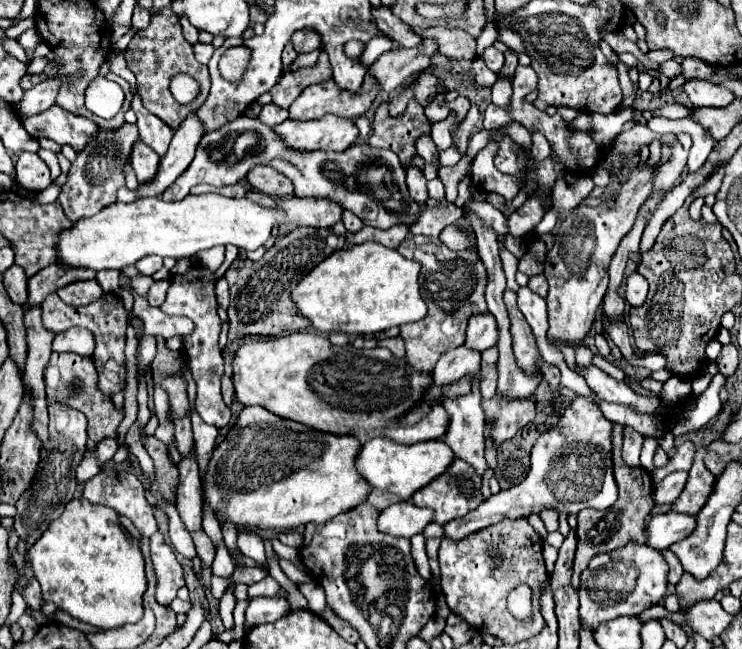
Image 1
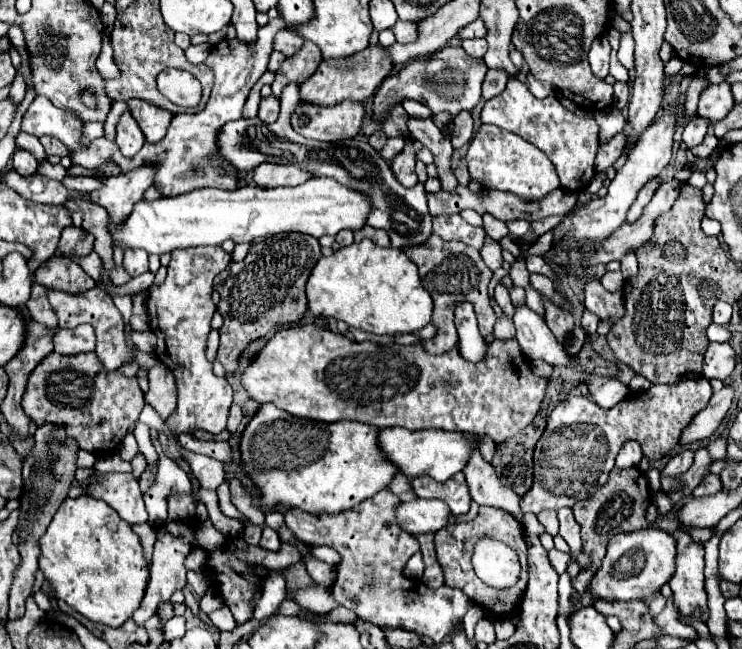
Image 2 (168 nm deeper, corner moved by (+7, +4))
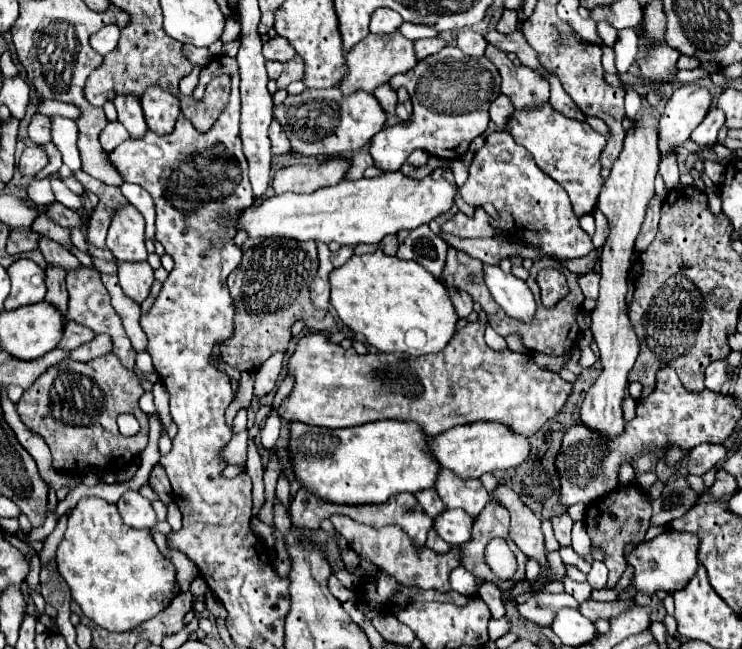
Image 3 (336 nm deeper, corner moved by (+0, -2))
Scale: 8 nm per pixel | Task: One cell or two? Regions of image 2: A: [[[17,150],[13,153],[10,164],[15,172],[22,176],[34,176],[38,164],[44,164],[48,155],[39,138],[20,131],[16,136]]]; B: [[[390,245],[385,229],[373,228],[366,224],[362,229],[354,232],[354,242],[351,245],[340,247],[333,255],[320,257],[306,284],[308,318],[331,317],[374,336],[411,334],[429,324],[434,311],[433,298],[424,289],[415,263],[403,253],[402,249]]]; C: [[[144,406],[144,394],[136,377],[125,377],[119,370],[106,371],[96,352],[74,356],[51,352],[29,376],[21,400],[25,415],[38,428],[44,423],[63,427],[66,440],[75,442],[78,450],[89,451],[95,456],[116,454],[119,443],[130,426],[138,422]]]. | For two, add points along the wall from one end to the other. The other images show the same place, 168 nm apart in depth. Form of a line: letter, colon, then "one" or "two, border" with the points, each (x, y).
A: two, border (17, 148), (27, 150), (38, 163)
B: two, border (353, 242), (357, 243), (363, 238), (368, 238), (378, 246), (389, 246)
C: one

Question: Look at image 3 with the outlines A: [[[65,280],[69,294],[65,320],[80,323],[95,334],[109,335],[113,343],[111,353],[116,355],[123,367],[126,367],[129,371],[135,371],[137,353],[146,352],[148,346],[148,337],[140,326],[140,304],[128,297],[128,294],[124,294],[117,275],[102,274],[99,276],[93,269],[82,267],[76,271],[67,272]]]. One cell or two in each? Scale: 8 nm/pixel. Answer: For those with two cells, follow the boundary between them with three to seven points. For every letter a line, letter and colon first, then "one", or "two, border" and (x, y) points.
A: two, border (101, 276), (101, 283), (110, 297), (111, 307), (119, 317), (128, 341), (137, 352)

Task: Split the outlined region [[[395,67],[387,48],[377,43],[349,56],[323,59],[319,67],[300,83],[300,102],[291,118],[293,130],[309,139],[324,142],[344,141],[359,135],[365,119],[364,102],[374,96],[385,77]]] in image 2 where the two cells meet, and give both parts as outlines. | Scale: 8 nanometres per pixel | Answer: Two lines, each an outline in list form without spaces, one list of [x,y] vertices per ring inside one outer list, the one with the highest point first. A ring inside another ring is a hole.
[[[379,43],[368,45],[363,51],[349,56],[323,59],[313,75],[300,83],[300,100],[322,106],[341,104],[346,100],[364,103],[374,96],[385,77],[392,73],[393,67],[390,53]]]
[[[357,101],[322,106],[298,103],[291,118],[293,130],[309,139],[324,142],[344,141],[359,135],[365,119],[365,105]]]

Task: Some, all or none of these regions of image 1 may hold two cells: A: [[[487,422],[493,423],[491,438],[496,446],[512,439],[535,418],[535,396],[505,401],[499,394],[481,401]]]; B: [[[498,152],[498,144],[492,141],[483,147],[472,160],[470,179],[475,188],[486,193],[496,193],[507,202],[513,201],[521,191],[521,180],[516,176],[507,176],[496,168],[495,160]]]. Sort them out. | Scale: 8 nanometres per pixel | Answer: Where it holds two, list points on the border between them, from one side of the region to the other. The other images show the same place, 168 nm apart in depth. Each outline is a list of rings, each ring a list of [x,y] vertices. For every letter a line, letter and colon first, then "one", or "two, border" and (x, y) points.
A: one
B: one

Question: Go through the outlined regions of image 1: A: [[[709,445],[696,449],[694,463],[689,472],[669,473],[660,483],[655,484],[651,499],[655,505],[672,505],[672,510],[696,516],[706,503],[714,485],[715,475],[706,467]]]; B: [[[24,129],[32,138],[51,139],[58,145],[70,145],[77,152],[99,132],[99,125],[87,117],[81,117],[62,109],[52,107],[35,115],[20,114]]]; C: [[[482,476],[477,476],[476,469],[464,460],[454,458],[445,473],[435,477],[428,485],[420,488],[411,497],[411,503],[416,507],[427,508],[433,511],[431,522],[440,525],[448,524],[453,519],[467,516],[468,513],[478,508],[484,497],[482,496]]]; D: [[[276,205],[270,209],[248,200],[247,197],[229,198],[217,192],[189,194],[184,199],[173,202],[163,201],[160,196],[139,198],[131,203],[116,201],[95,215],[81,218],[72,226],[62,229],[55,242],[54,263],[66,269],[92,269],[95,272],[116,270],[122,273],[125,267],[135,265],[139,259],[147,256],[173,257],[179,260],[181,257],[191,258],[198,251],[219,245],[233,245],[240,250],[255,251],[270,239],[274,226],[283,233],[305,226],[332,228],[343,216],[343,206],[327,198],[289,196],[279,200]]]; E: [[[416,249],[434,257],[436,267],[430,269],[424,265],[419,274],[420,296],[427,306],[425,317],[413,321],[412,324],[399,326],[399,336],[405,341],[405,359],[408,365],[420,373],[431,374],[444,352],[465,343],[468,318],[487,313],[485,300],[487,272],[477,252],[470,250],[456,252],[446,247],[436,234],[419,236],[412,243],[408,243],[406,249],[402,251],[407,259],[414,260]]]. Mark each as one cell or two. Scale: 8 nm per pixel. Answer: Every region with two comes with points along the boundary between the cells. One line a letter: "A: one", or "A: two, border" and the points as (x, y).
A: two, border (688, 472), (682, 491), (671, 504)
B: one
C: one
D: one
E: one

